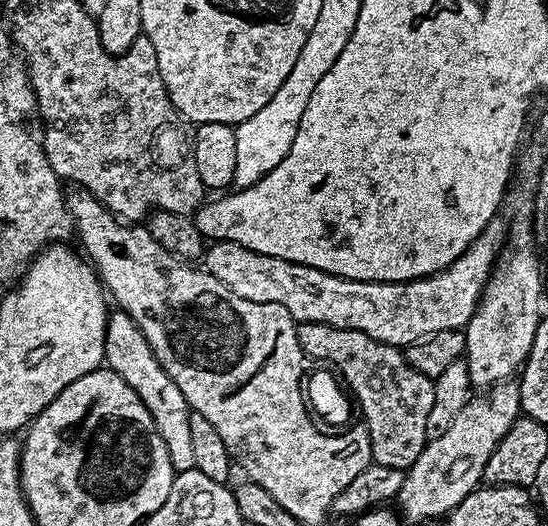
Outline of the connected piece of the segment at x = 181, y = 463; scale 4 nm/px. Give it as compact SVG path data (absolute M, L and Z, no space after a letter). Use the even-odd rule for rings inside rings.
M115 309L106 319L104 352L106 353L105 365L116 371L120 380L124 380L124 384L128 384L128 388L132 388L132 392L136 392L136 396L140 396L144 408L148 408L148 412L152 416L152 424L156 424L156 432L160 432L160 440L164 440L164 448L168 448L168 460L172 460L174 471L193 470L196 459L188 421L191 412L188 400L184 400L184 392L180 392L180 388L176 388L176 380L172 380L172 376L168 376L168 372L164 372L160 360L156 360L148 340L144 340L144 332L140 332L140 328L132 320L132 316L128 316L120 309Z

